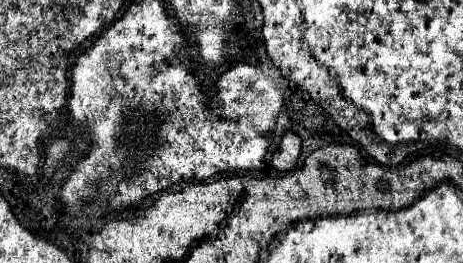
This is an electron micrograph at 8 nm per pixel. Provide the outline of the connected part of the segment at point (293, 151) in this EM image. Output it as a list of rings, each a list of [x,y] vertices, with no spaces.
[[[288,131],[280,141],[280,149],[272,157],[272,165],[278,171],[288,171],[296,165],[298,157],[300,157],[300,137],[294,131]]]

